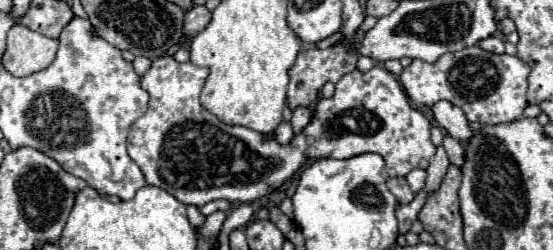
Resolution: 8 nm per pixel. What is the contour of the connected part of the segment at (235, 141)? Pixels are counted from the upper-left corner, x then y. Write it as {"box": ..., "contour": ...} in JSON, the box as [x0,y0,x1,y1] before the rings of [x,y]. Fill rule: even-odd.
{"box":[128,55,436,207],"contour":[[[168,55],[154,59],[150,71],[142,77],[142,87],[150,93],[150,107],[132,125],[128,135],[128,155],[142,169],[146,183],[168,191],[184,205],[202,207],[216,199],[240,203],[260,199],[282,187],[304,165],[306,159],[350,159],[362,153],[378,153],[386,161],[388,177],[406,177],[416,167],[426,169],[430,157],[436,151],[436,147],[430,141],[430,119],[410,105],[398,79],[392,73],[388,73],[382,65],[376,65],[366,73],[352,71],[344,75],[336,83],[334,95],[330,99],[322,97],[316,103],[312,121],[306,125],[302,133],[294,135],[286,147],[282,147],[276,139],[254,129],[234,125],[228,127],[216,115],[204,111],[204,107],[200,105],[200,91],[206,83],[208,73],[210,71],[206,67],[178,63],[174,57]]]}

